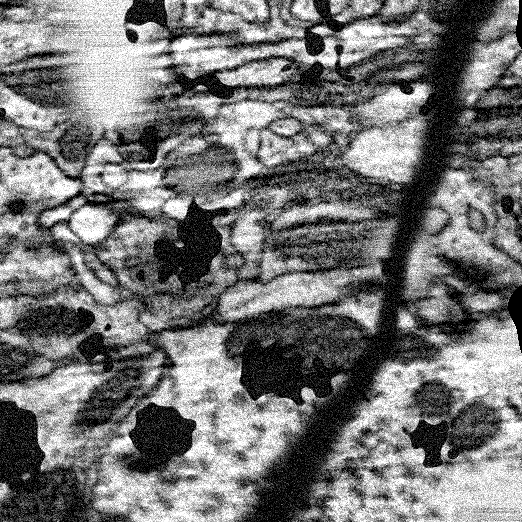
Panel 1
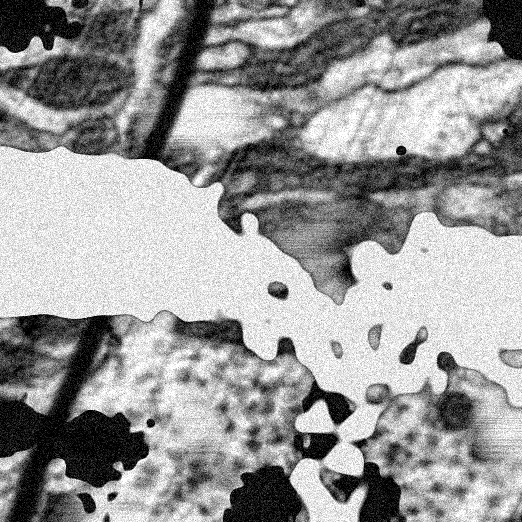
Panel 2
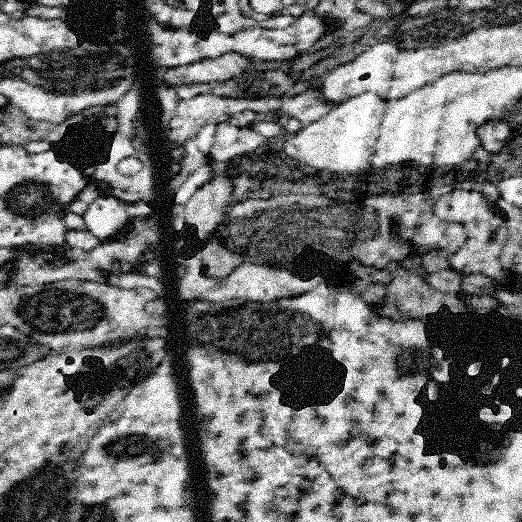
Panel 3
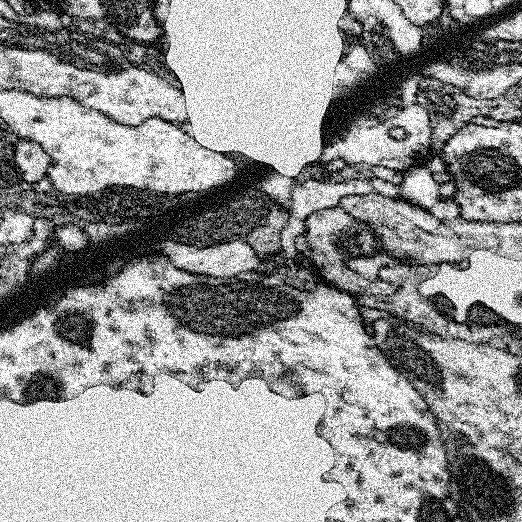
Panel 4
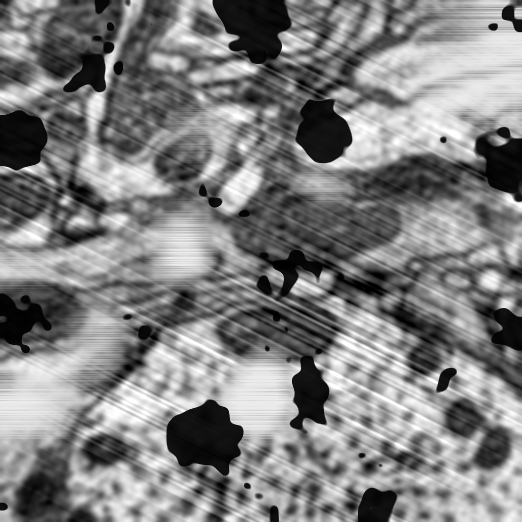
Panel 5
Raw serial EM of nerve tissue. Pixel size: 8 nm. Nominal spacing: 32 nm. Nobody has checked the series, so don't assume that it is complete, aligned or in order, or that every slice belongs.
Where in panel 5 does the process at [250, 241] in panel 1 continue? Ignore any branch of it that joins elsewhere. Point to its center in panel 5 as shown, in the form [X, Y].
[235, 193]

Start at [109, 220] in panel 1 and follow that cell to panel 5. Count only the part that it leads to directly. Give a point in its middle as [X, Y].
[81, 223]

